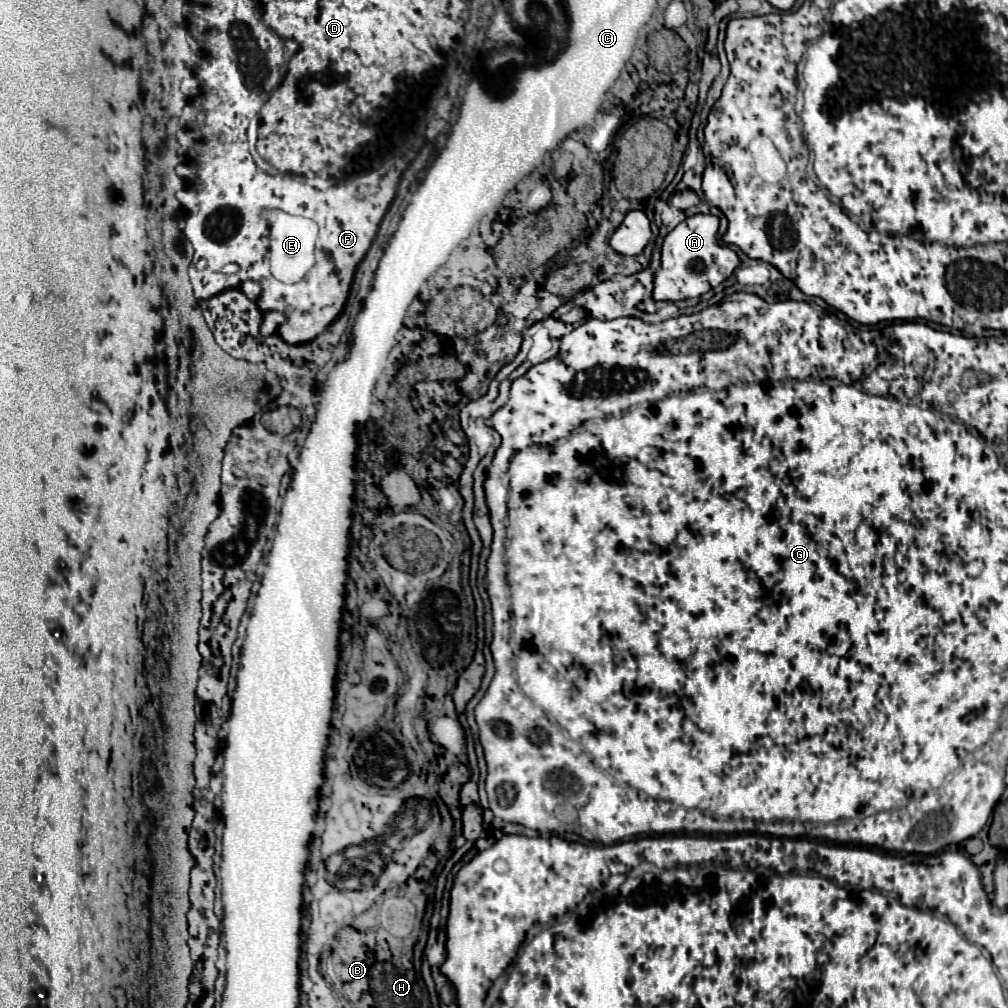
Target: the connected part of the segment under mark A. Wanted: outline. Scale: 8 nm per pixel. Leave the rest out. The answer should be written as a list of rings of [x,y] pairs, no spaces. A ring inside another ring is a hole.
[[[692,215],[684,219],[674,231],[670,231],[662,245],[662,269],[654,277],[654,299],[656,301],[680,301],[700,297],[710,291],[738,267],[738,255],[718,243],[720,220],[714,215]],[[698,263],[702,269],[698,271]]]

